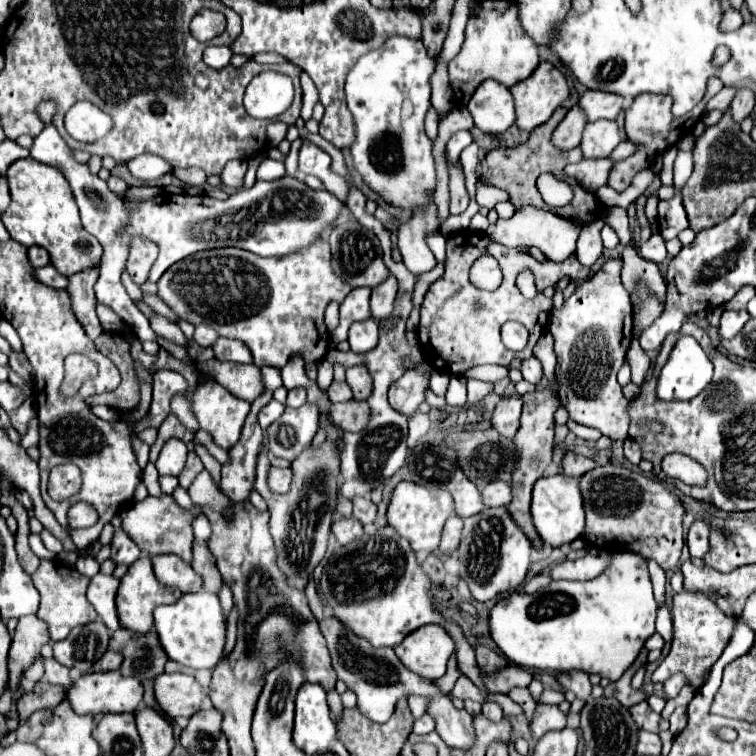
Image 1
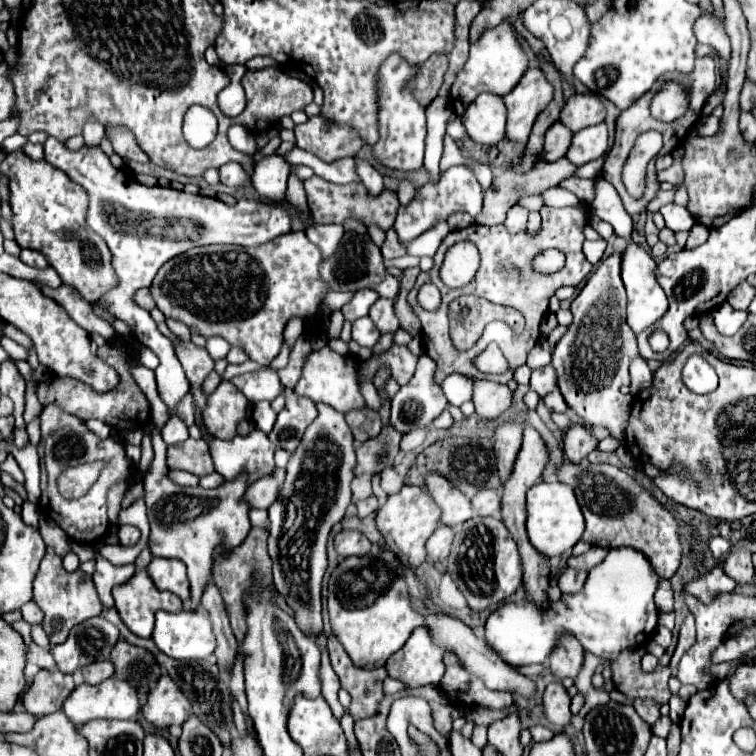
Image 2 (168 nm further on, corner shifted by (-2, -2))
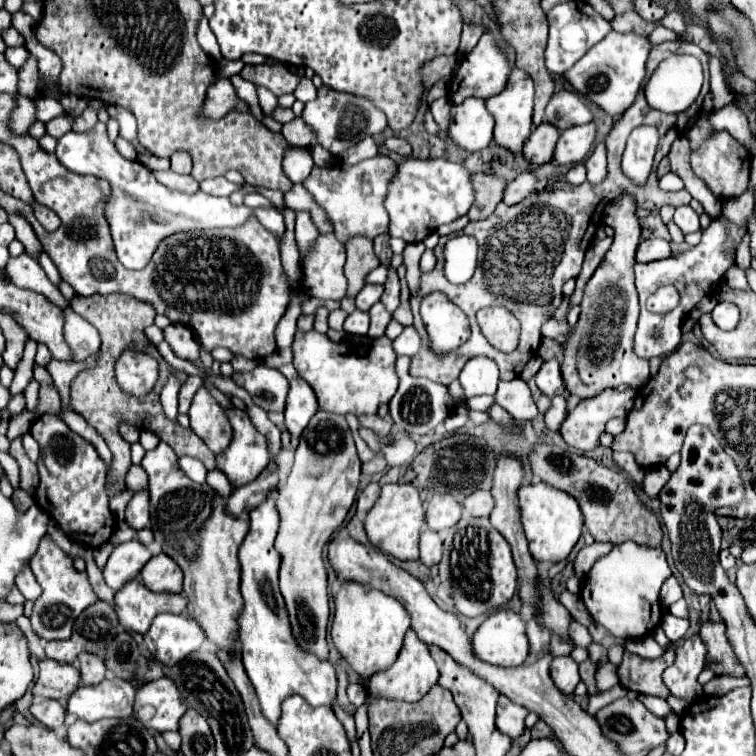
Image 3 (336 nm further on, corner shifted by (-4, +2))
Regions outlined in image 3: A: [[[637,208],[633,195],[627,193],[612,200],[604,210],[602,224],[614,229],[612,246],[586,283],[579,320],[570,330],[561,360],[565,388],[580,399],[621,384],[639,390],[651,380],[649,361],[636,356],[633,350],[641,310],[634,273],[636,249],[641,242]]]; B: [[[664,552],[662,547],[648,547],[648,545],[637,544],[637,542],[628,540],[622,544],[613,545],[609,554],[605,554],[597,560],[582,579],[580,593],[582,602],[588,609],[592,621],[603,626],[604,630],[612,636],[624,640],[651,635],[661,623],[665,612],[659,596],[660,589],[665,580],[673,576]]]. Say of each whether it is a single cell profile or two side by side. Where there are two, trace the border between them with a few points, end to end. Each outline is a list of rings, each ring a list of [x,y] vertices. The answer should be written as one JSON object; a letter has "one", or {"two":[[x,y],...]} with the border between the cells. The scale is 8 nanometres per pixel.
{"A":"one","B":"one"}

